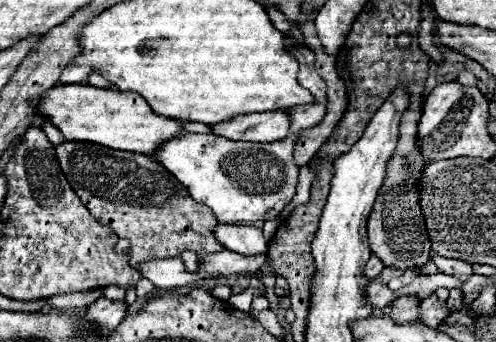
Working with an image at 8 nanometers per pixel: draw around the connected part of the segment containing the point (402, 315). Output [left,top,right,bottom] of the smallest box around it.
[391,296,421,322]

